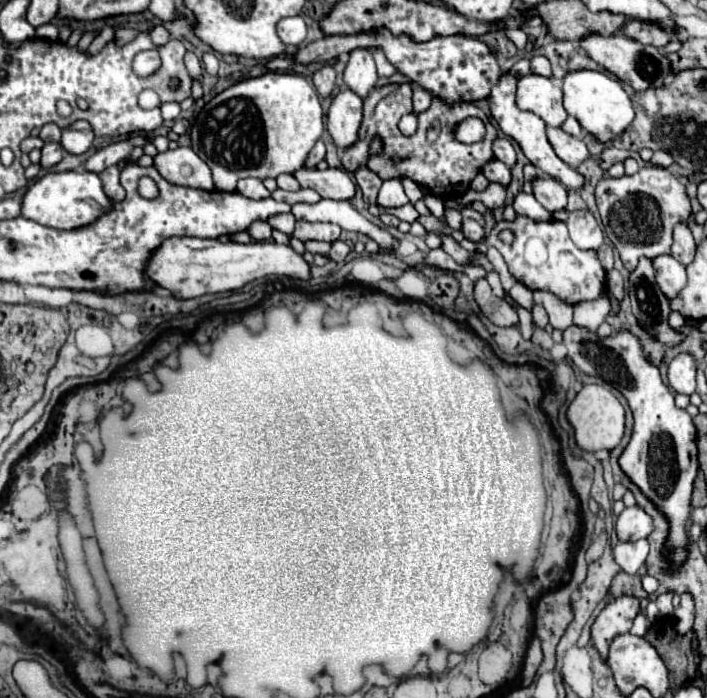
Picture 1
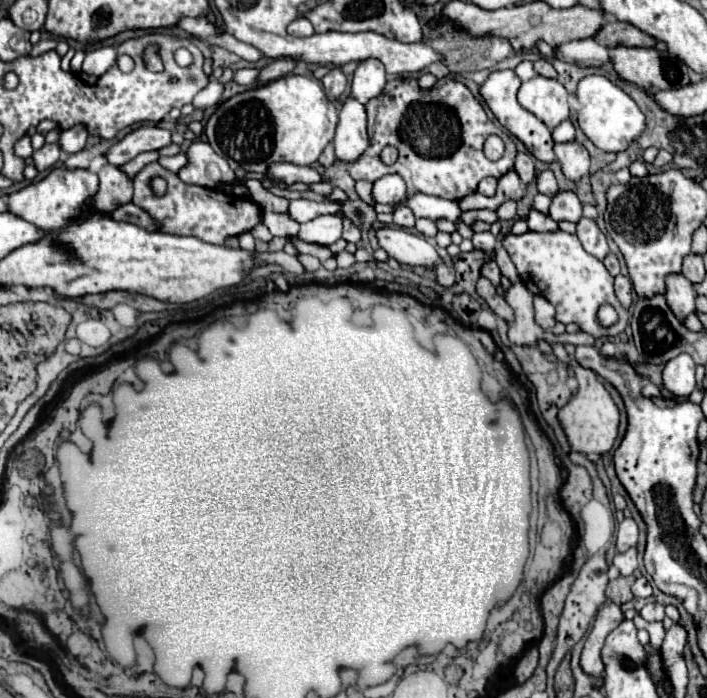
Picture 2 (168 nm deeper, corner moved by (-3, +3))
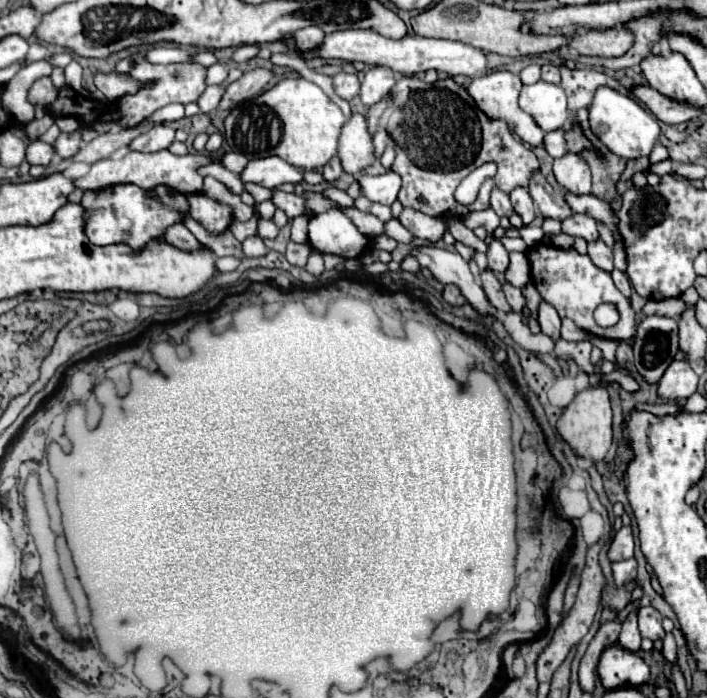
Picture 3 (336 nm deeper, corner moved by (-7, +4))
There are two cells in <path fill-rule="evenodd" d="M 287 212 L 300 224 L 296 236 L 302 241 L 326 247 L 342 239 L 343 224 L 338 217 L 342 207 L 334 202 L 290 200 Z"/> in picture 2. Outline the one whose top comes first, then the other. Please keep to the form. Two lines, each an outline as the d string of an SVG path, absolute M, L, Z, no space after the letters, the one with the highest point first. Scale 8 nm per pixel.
M296 199L290 200L287 212L291 219L301 225L313 220L313 218L317 218L317 216L339 215L342 213L342 207L334 202L328 204L309 199Z
M323 215L301 224L296 236L302 241L329 246L342 239L343 224L338 215Z

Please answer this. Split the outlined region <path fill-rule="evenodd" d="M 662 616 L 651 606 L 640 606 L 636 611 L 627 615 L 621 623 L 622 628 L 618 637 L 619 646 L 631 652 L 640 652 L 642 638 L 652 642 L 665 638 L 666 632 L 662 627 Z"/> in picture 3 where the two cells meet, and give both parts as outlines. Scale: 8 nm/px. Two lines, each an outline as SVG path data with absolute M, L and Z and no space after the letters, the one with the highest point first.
M640 606L636 609L638 614L638 627L642 638L651 639L652 642L665 638L666 632L662 627L662 616L657 609L651 606Z
M637 611L627 615L621 624L622 628L618 637L619 646L631 652L640 652L642 635L639 632Z

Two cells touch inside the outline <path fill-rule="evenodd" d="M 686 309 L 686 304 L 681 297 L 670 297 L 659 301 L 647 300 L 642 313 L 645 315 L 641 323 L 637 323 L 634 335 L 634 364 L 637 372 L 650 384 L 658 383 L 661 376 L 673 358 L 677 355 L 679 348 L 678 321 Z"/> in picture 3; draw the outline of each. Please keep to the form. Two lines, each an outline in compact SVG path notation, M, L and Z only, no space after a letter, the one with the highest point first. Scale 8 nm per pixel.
M670 297L659 301L647 300L647 304L643 307L642 313L645 316L669 316L671 319L675 319L678 322L685 309L686 304L681 297Z
M645 316L634 335L634 364L650 384L658 383L679 348L678 322L669 316Z

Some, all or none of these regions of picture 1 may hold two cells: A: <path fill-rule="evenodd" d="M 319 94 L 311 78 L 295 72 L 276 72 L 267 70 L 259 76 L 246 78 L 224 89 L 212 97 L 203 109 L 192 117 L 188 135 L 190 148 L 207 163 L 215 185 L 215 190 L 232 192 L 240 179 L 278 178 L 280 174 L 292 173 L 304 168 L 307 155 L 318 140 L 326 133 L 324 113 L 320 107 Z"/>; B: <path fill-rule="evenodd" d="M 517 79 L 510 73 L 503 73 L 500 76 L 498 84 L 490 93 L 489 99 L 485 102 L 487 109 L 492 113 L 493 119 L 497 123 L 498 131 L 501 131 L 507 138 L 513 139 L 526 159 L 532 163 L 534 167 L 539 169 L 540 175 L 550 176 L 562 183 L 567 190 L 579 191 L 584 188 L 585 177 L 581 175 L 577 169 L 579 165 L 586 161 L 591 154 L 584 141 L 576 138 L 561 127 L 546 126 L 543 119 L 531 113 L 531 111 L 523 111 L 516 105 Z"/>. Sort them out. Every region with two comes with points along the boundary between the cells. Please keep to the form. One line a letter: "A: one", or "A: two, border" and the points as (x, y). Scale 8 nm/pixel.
A: one
B: two, border (546, 126), (546, 136), (553, 150), (564, 161), (576, 168)

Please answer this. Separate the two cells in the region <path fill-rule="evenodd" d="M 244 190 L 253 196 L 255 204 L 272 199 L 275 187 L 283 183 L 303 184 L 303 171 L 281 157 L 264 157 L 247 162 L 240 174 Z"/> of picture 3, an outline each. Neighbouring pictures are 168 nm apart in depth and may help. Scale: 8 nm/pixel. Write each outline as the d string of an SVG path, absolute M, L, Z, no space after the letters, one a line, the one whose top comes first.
M264 157L248 161L240 179L243 183L254 183L274 190L283 183L303 184L303 171L281 157Z
M244 183L244 190L253 196L256 205L272 199L272 189L267 189L254 183Z

